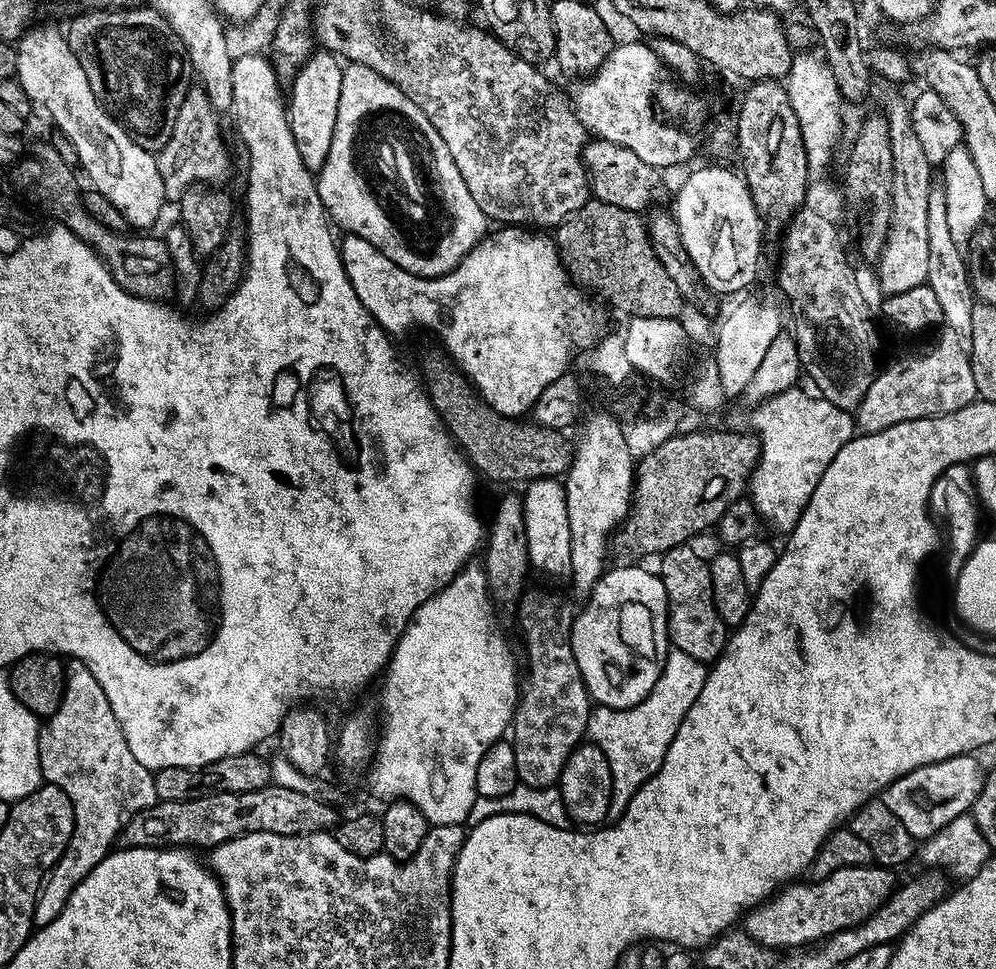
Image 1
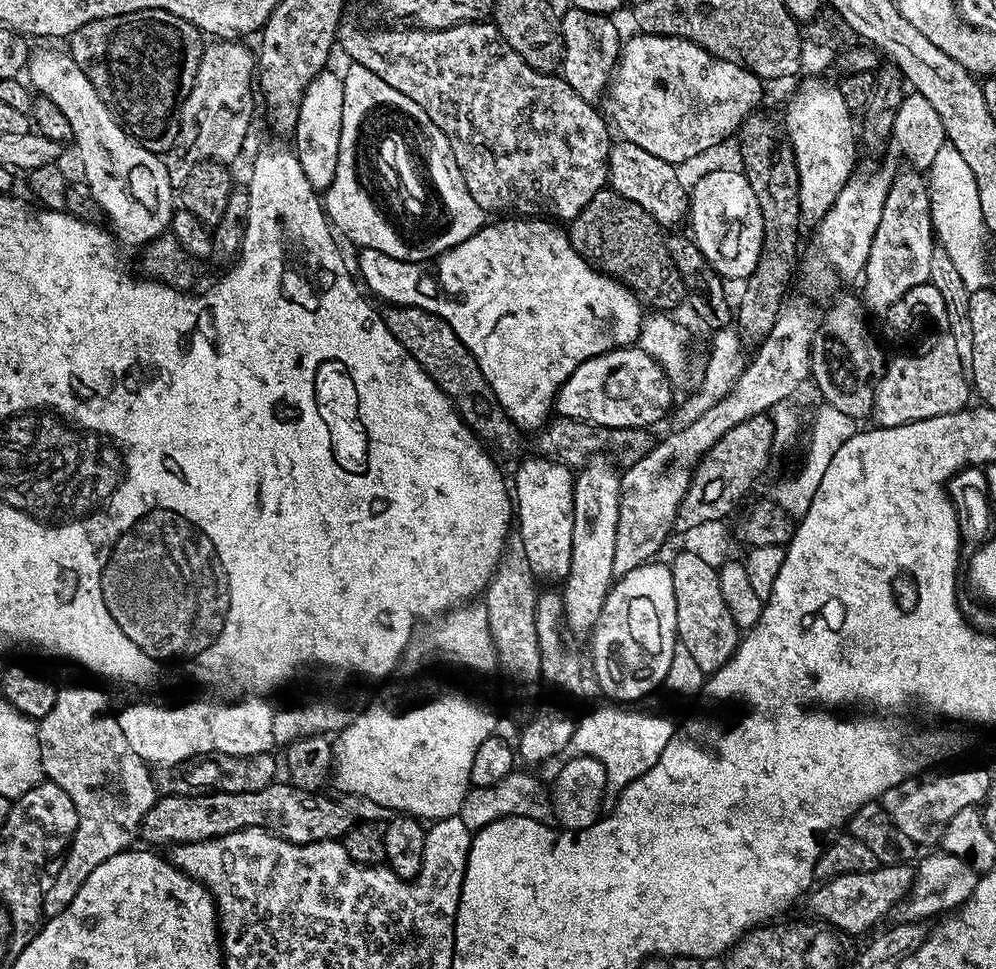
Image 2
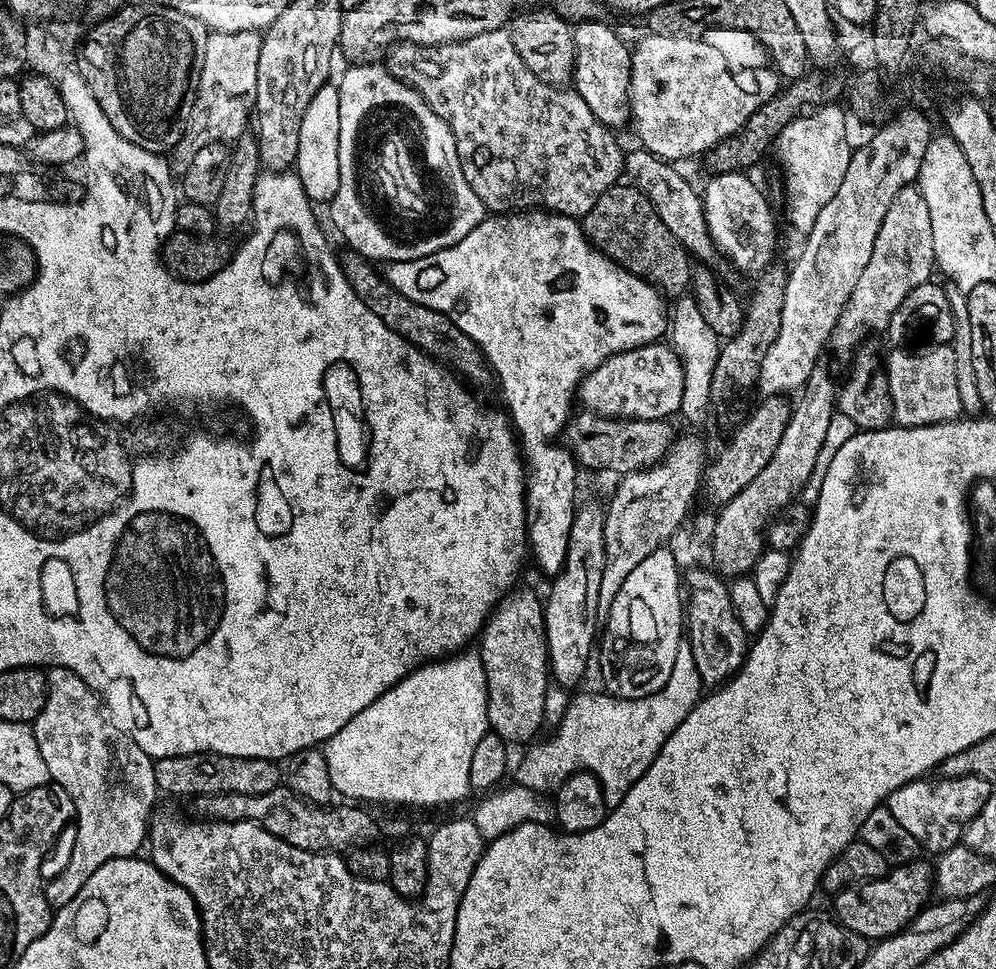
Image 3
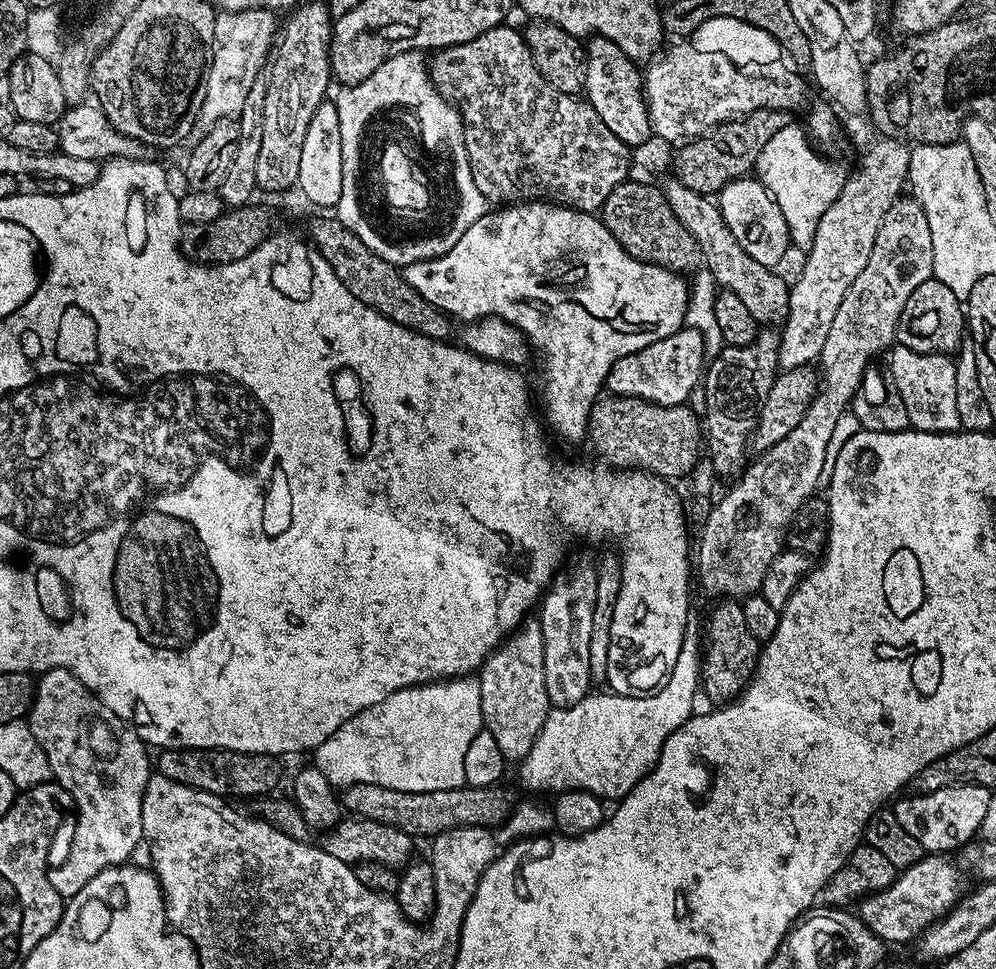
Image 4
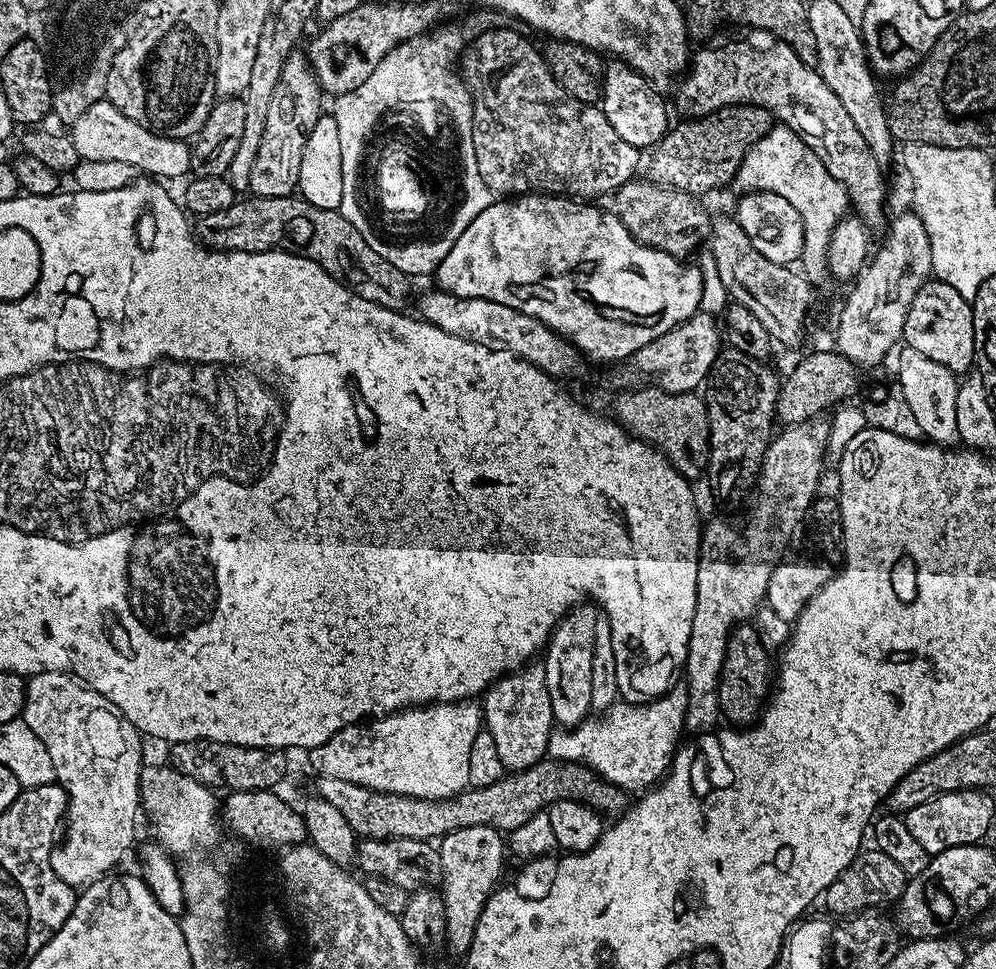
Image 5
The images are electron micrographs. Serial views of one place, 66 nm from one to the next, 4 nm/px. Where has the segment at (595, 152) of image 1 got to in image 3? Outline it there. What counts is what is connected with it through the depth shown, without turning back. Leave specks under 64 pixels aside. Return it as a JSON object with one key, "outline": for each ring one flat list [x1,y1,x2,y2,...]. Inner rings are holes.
{"outline":[[645,148,637,149,629,151,624,161,624,172,626,176,629,176,627,179,641,192,644,192,646,198,650,198,666,230,670,230,670,234,674,234,674,238,678,238,678,242,682,242,682,246,687,248,697,261,700,259,700,262,712,262,708,260,718,256,718,249,712,240,712,235,708,232,701,193,669,161,660,159,659,156,655,156]]}

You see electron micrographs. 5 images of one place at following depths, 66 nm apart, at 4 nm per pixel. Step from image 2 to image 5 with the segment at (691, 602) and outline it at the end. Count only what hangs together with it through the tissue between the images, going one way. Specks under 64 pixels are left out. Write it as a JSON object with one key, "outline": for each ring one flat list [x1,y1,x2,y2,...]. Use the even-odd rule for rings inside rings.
{"outline":[[741,622,728,634,728,645,726,646,726,654,722,662,722,670,720,671,720,684,716,687,716,693,720,699,720,710,723,719,732,726,748,726,759,717,762,709,765,707,766,701,770,696,770,681,774,676,774,664,768,661,770,656,769,649,762,646,762,642,758,639,758,630,752,628,751,623]]}

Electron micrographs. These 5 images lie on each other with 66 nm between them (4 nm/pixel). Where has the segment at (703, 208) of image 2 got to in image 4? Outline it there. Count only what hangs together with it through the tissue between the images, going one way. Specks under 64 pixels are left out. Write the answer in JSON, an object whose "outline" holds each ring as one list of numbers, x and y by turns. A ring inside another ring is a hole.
{"outline":[[741,178,731,180,727,186,721,188,718,193,718,203,720,206,720,216,730,234,746,250,754,262,762,262,762,266,775,269,776,263,787,254,790,249,790,237,786,218,778,206,778,202,773,198,768,189,755,178]]}

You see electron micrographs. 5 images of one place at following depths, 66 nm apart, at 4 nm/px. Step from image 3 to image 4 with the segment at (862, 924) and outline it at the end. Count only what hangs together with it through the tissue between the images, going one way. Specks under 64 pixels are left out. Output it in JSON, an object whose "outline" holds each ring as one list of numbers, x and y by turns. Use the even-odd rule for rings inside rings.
{"outline":[[944,854,925,855,923,860,903,869,886,890,871,892,859,901,858,918,885,945,911,945,928,925,939,920,960,901,965,891,964,879,965,873,955,859]]}

